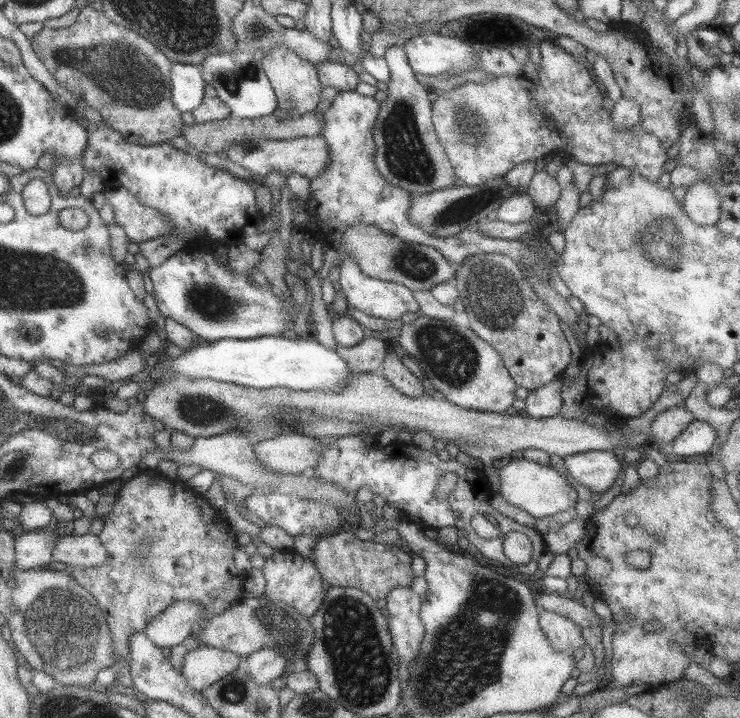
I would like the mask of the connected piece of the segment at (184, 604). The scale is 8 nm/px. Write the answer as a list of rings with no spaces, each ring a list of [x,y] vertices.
[[[179,600],[154,616],[142,632],[159,649],[172,649],[192,634],[200,616],[199,604],[193,600]]]

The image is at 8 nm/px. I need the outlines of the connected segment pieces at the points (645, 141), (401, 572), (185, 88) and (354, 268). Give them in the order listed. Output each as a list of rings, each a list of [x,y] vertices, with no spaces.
[[[541,42],[538,47],[540,69],[537,71],[537,82],[526,76],[515,78],[487,74],[489,81],[466,81],[447,91],[439,91],[434,102],[430,103],[431,122],[436,138],[447,156],[457,182],[477,187],[491,178],[503,177],[521,162],[535,161],[549,155],[558,155],[562,160],[573,157],[581,165],[613,163],[615,167],[638,173],[649,181],[657,181],[667,160],[665,149],[657,138],[653,134],[647,134],[640,123],[627,130],[615,130],[610,112],[602,106],[603,96],[590,67],[583,60],[559,48],[555,42]]]
[[[338,529],[319,538],[313,547],[311,561],[326,585],[357,588],[379,599],[386,598],[391,589],[411,586],[414,574],[410,560],[411,556],[398,545],[360,540],[353,533]]]
[[[172,61],[169,78],[172,104],[180,113],[191,112],[201,104],[207,84],[201,79],[198,66]]]
[[[345,256],[340,262],[338,273],[339,280],[337,286],[340,286],[347,304],[357,308],[357,310],[365,313],[368,317],[384,318],[385,320],[394,320],[398,323],[401,315],[405,314],[405,312],[418,311],[417,301],[409,296],[409,292],[402,285],[379,281],[365,276],[359,270],[359,266],[349,256]]]

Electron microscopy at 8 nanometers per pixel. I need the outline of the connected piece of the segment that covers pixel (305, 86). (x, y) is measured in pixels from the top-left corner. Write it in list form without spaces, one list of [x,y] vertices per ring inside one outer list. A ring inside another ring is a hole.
[[[287,45],[271,47],[269,51],[264,53],[260,63],[271,87],[273,87],[273,93],[275,93],[275,110],[271,113],[277,117],[277,121],[299,117],[313,111],[315,106],[319,104],[319,92],[323,86],[317,79],[316,65],[298,57]]]

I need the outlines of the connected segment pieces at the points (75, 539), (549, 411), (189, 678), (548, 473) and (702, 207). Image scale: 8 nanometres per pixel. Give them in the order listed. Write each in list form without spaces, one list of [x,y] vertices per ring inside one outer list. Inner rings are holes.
[[[86,533],[57,536],[53,545],[53,566],[70,569],[72,566],[99,567],[109,556],[97,535]]]
[[[560,378],[529,391],[525,398],[523,414],[531,418],[547,418],[562,414]]]
[[[199,646],[185,654],[184,664],[179,672],[196,692],[202,692],[207,686],[232,674],[243,663],[244,658],[233,652]]]
[[[526,458],[506,459],[498,466],[499,494],[508,503],[529,513],[533,518],[546,516],[550,518],[556,512],[565,512],[569,508],[577,508],[582,491],[569,483],[561,473],[553,467],[542,465]]]
[[[699,180],[687,188],[681,206],[693,223],[714,226],[719,219],[720,200],[707,182]]]

